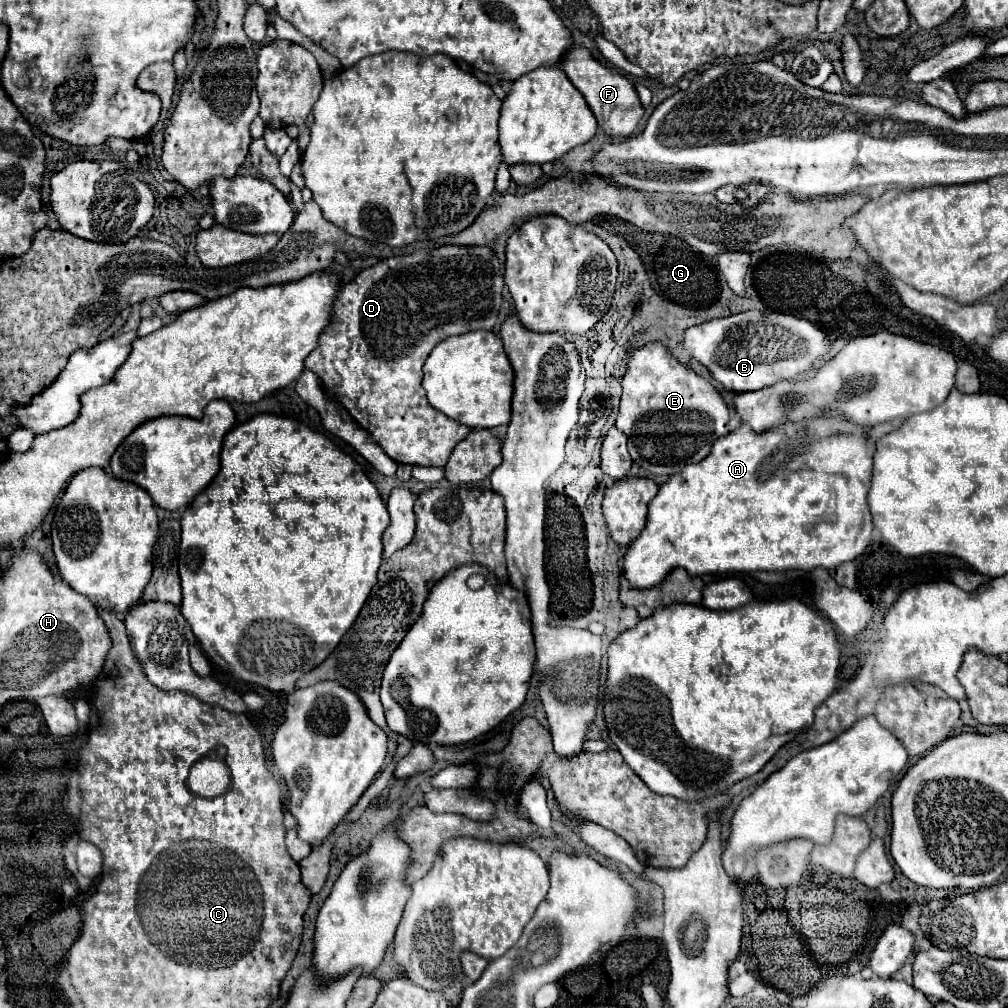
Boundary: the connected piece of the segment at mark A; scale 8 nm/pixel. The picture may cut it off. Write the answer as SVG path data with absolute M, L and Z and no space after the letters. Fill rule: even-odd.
M824 416L824 418L814 418L804 424L782 424L780 428L772 428L764 434L754 434L752 428L746 424L738 426L734 432L724 436L724 440L718 440L712 446L712 452L708 458L700 460L700 464L692 464L672 476L668 482L664 482L654 496L654 500L648 504L648 518L646 526L638 534L636 540L632 540L626 548L626 554L622 558L622 576L628 582L630 588L636 590L646 590L662 580L666 580L668 572L672 572L678 566L688 566L688 572L692 576L704 576L704 574L720 574L724 576L730 573L753 573L760 571L786 572L789 570L814 570L814 568L836 568L844 562L850 562L858 558L860 554L866 552L870 544L870 534L872 534L872 518L870 510L866 504L866 494L870 488L870 474L872 474L872 454L874 446L866 440L866 428L848 422L844 416Z

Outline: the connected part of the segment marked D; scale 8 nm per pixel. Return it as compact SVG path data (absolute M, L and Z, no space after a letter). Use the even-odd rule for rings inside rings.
M488 246L420 248L412 254L384 258L378 264L364 268L348 284L340 286L336 302L332 304L330 324L320 334L318 346L304 360L304 366L318 374L328 394L372 434L392 460L400 464L444 466L452 448L470 430L428 404L426 392L420 386L422 364L430 350L448 336L472 330L492 330L502 306L502 290L502 264L496 252Z

